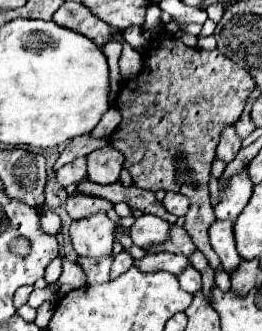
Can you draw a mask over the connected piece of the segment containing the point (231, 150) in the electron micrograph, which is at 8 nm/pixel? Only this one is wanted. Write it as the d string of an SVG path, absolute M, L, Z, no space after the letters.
M227 127L227 131L223 131L223 139L219 141L219 147L217 147L217 159L229 163L235 159L239 149L241 149L241 141L235 135L235 127Z

